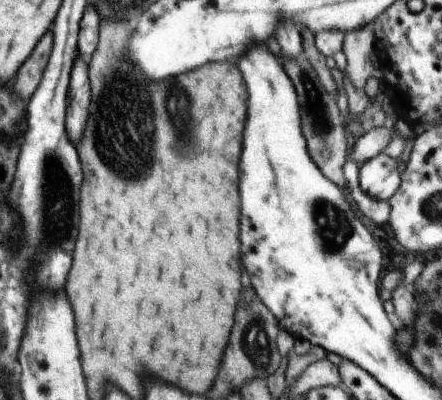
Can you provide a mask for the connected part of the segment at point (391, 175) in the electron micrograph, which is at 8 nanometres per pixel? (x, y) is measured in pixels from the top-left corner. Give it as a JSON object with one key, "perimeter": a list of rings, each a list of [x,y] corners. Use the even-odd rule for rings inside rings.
{"perimeter":[[[382,152],[361,165],[359,167],[361,189],[372,198],[389,200],[401,183],[401,174],[396,169],[399,160]]]}

